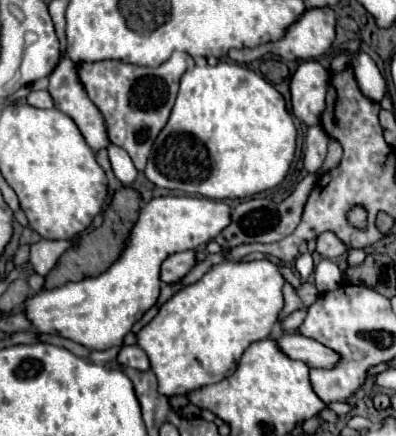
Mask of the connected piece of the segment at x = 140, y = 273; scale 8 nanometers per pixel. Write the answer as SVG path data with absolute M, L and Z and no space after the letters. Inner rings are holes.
M166 195L150 199L134 223L126 247L116 263L98 277L66 283L52 291L40 291L26 301L26 315L40 333L58 333L88 349L122 345L124 335L140 317L156 305L160 295L160 267L168 255L198 249L212 241L230 223L230 207L222 201L192 195Z

